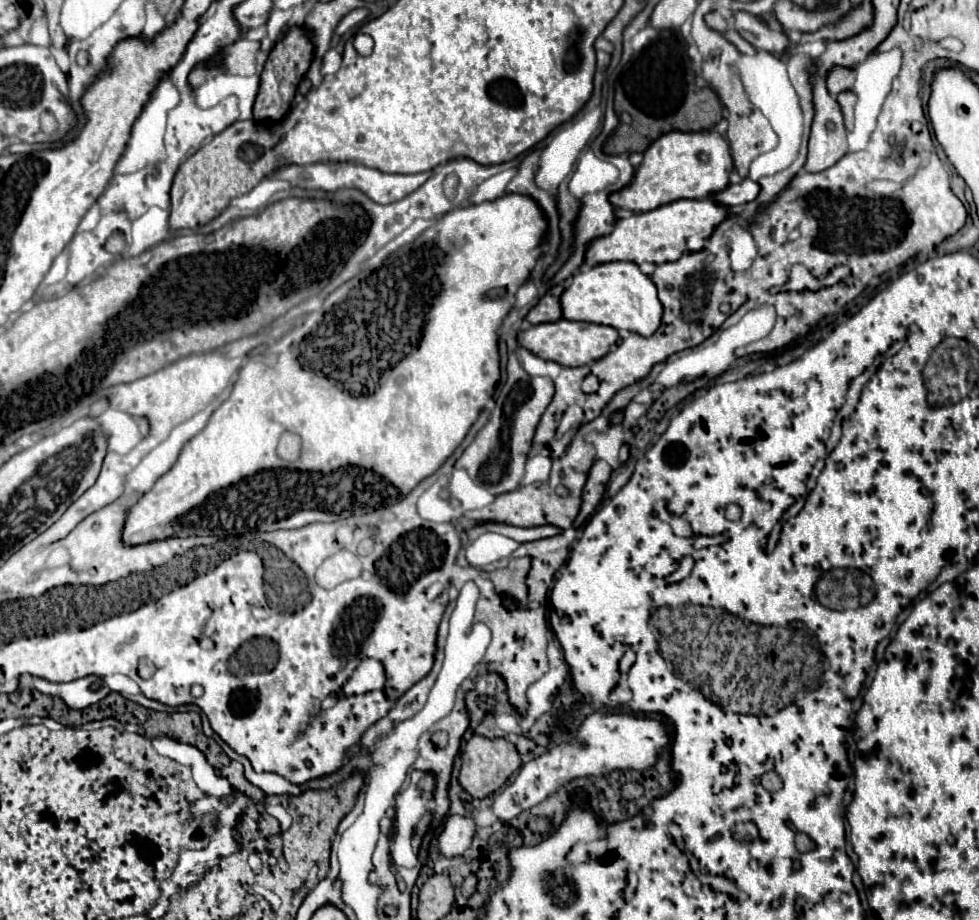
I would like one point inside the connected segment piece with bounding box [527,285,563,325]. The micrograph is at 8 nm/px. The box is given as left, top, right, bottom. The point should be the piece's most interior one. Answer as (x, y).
(548, 309)

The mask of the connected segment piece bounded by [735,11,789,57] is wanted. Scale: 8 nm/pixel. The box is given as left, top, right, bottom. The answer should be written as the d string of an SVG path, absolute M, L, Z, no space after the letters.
M735 13L735 27L745 37L755 49L767 51L771 55L783 57L785 51L789 49L789 39L781 31L773 31L763 23L761 19L755 19L753 15L747 13Z

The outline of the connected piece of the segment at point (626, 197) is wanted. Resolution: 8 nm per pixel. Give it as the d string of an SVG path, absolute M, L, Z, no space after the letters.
M671 131L661 135L645 151L645 159L642 153L634 153L630 154L629 160L634 167L642 160L643 163L637 167L633 183L611 195L611 203L631 211L651 211L677 199L707 199L729 185L729 175L735 169L729 141L717 131Z

